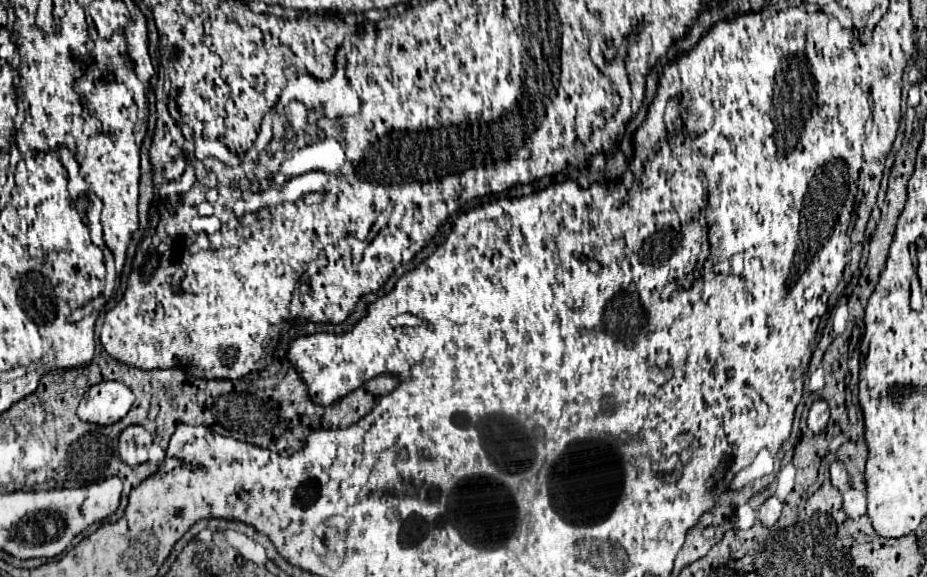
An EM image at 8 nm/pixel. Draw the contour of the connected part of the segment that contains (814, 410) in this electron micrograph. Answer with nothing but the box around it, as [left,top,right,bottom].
[808,400,830,434]

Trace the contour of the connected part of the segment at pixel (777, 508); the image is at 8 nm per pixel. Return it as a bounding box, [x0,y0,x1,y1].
[758,502,782,526]

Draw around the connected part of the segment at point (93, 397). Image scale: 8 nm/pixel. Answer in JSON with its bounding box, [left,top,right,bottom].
[78,382,134,424]

